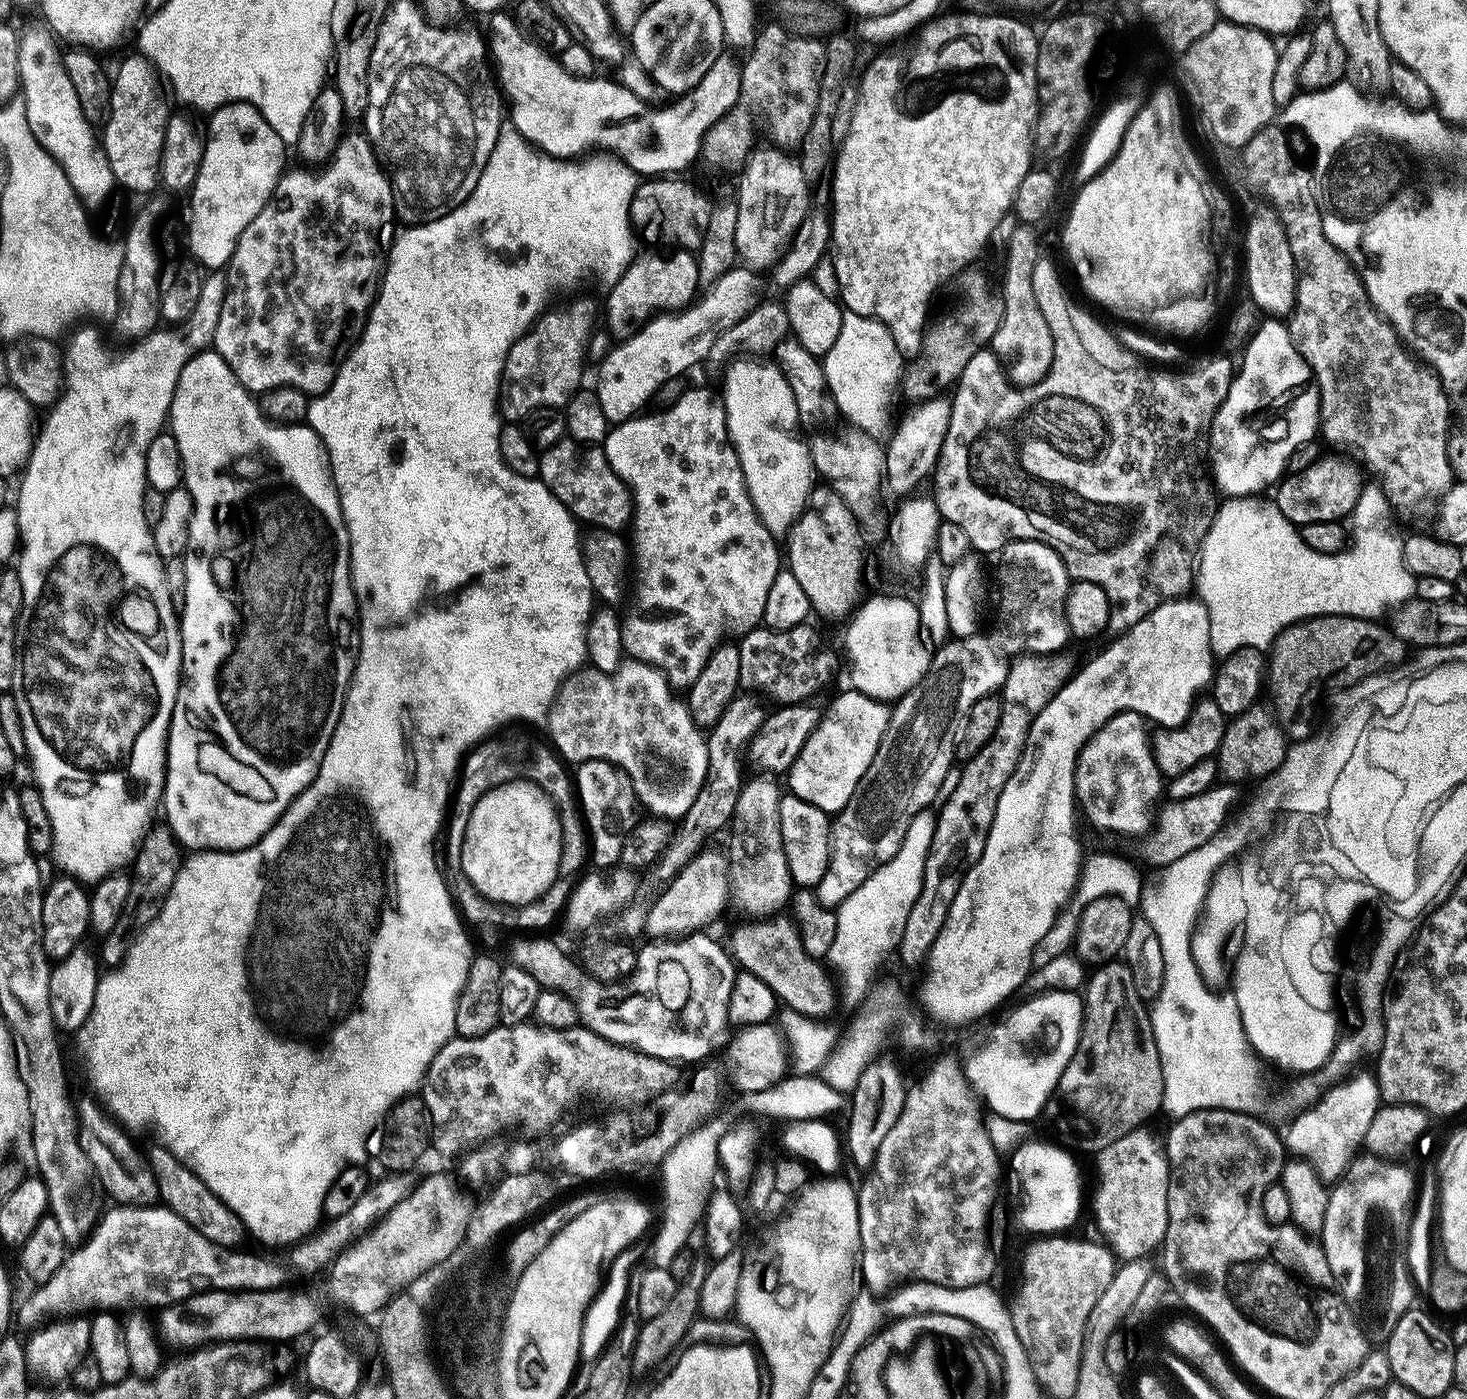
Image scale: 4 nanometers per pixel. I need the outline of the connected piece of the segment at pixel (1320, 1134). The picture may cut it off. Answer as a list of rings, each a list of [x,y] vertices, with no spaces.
[[[1368,1071],[1351,1076],[1333,1083],[1315,1104],[1287,1125],[1288,1133],[1282,1136],[1287,1151],[1293,1157],[1306,1160],[1325,1182],[1341,1179],[1353,1157],[1361,1151],[1366,1130],[1370,1130],[1374,1114],[1382,1107],[1380,1083],[1375,1075]]]

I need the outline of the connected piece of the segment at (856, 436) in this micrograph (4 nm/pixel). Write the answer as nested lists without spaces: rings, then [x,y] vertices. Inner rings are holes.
[[[845,427],[845,432],[835,436],[832,432],[824,432],[816,436],[808,444],[808,453],[812,455],[812,467],[815,475],[820,476],[827,487],[833,488],[850,506],[856,519],[867,522],[876,508],[876,503],[882,498],[882,485],[884,484],[884,454],[885,445],[879,439],[858,428]]]

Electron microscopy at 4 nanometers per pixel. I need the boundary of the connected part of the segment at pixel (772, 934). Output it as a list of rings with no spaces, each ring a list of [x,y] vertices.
[[[773,914],[767,918],[752,918],[747,921],[749,924],[734,929],[731,958],[743,971],[762,978],[785,1009],[792,1009],[802,1016],[824,1018],[820,1016],[830,1015],[836,1004],[836,992],[828,977],[829,969],[824,969],[820,965],[823,963],[804,949],[795,919],[785,916]]]

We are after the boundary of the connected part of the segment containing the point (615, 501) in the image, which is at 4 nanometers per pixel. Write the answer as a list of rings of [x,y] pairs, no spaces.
[[[565,438],[553,448],[543,449],[538,465],[539,479],[572,511],[581,525],[593,524],[593,529],[619,533],[634,516],[634,501],[623,478],[610,466],[603,447],[580,444]]]

